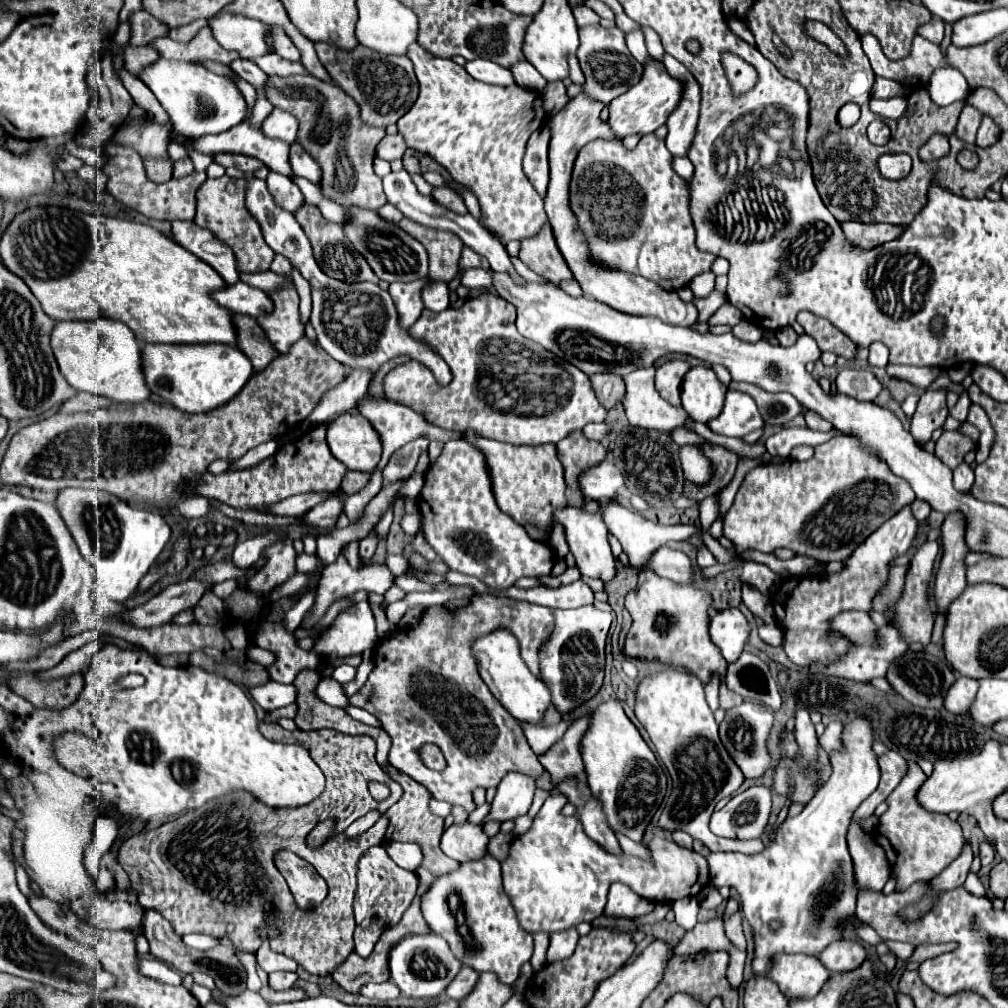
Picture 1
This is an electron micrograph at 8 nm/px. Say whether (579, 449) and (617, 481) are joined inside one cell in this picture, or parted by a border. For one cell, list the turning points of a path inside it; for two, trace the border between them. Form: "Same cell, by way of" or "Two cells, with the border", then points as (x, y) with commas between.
Two cells, with the border (582, 498), (582, 493), (577, 485), (577, 479), (580, 477), (581, 471), (606, 460)

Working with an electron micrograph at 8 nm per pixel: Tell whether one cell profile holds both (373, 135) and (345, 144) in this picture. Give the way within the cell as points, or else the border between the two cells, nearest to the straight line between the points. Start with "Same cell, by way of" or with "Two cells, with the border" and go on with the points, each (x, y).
Same cell, by way of (359, 141)

